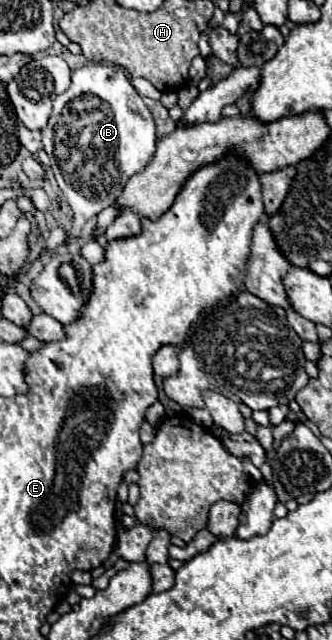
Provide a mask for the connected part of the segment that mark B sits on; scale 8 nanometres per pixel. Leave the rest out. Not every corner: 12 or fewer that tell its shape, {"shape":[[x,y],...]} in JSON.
{"shape":[[90,61],[42,135],[74,227],[156,149],[118,65]]}

